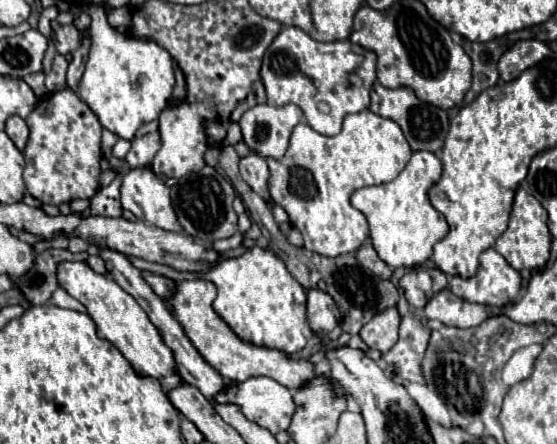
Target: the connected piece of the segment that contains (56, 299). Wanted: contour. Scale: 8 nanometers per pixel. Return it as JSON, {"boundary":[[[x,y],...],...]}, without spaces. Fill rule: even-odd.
{"boundary":[[[57,287],[57,289],[55,289],[55,293],[53,293],[53,297],[51,297],[51,303],[53,303],[53,305],[57,305],[57,307],[75,309],[75,311],[79,311],[79,313],[85,313],[85,311],[87,311],[83,303],[79,303],[77,299],[73,299],[73,297],[71,297],[65,289],[61,289],[61,287]]]}

